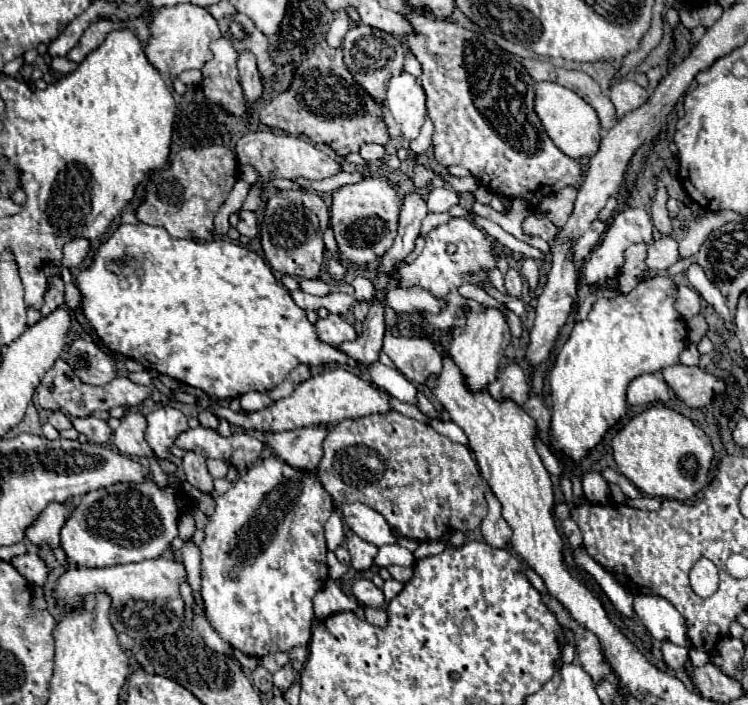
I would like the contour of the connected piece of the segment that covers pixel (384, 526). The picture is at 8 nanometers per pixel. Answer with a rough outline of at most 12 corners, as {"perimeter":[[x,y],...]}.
{"perimeter":[[342,504],[340,512],[360,536],[378,548],[396,542],[384,516],[370,506]]}

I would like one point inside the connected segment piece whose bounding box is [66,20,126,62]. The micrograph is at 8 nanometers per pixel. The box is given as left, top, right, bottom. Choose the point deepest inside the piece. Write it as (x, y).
(94, 36)

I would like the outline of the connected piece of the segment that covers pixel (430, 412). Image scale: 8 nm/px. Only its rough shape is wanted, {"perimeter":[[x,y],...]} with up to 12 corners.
{"perimeter":[[417,392],[418,408],[431,418],[440,419],[435,406]]}

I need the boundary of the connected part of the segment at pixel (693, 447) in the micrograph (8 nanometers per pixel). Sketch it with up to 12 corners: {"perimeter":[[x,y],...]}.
{"perimeter":[[650,406],[612,438],[644,494],[686,500],[706,486],[710,438]]}

